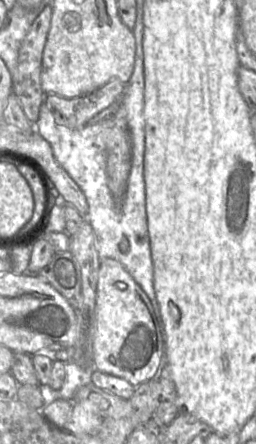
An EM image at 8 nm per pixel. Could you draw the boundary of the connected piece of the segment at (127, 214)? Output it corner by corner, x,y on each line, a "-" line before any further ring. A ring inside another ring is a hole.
136,44
135,63
130,80
125,86
125,90
118,103
117,110
112,117
123,118
131,138
131,168
127,181
127,189
120,204
113,196
108,181
107,156
105,154
105,144
102,143
102,123
86,124
80,129
69,129
56,124
51,112
45,102
41,104
39,117
36,122
35,130
51,146
53,155
59,165
68,173
73,181
83,192
87,203
88,212
85,219
90,223
96,236
96,245
100,261
111,258
120,262
132,278
139,284
150,299
157,316
160,315
159,303
154,290
154,267
151,256
150,238
148,232
147,213
146,213
146,189
144,178
144,155
145,155
145,124
144,124
144,50
143,44
-
122,240
127,240
130,244
129,251
122,253
119,245

